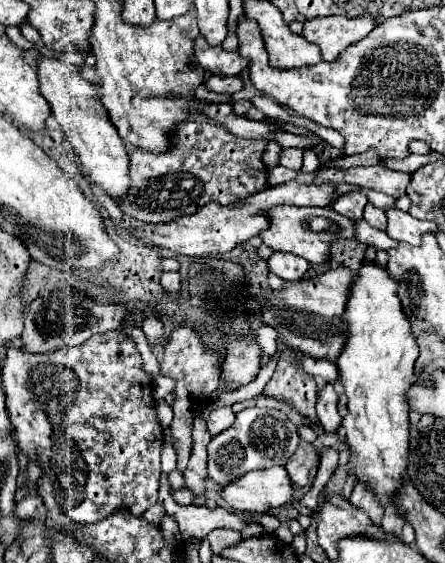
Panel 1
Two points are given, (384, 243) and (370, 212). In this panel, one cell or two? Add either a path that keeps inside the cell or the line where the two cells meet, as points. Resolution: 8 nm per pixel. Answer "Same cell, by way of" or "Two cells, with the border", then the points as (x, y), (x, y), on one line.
Two cells, with the border (363, 218), (367, 221), (367, 224), (370, 224), (372, 227), (375, 227), (376, 229), (382, 231), (387, 230)

